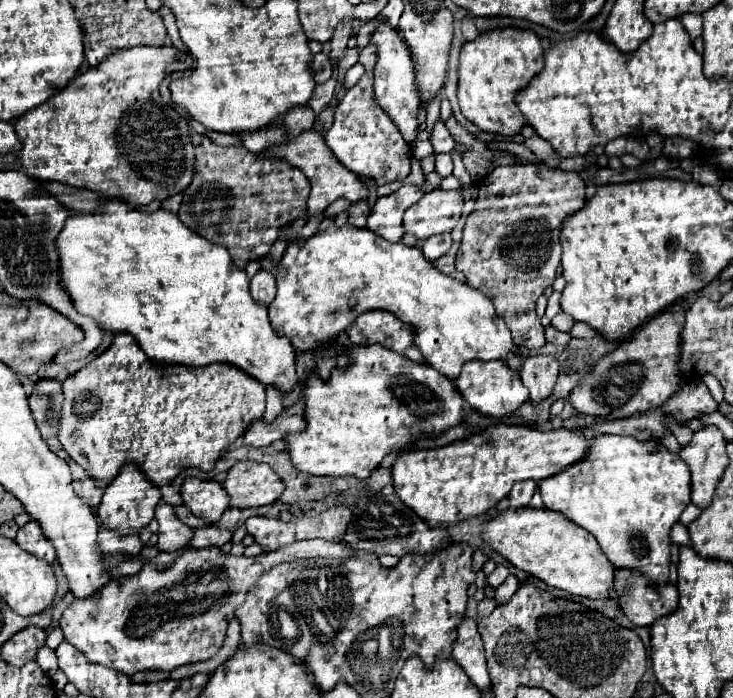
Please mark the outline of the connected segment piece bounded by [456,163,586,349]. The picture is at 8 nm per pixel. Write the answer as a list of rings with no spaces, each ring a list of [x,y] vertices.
[[[514,163],[508,167],[496,167],[478,183],[474,211],[466,217],[464,237],[456,255],[456,269],[466,275],[470,287],[482,291],[494,303],[496,313],[506,321],[514,343],[518,345],[540,349],[546,343],[544,327],[536,315],[536,299],[554,283],[556,269],[560,267],[560,223],[564,217],[578,211],[584,201],[586,185],[580,175],[552,169],[548,165]]]

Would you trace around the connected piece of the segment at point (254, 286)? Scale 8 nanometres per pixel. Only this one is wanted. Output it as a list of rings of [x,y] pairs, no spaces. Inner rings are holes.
[[[260,269],[252,281],[250,281],[250,293],[254,297],[256,303],[262,303],[264,307],[268,307],[276,295],[276,279],[270,271]]]

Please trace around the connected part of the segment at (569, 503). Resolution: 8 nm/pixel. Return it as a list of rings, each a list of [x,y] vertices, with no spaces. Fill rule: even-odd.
[[[582,427],[590,443],[586,459],[566,467],[550,479],[538,481],[546,509],[564,513],[576,525],[596,537],[614,567],[638,569],[656,583],[668,581],[670,527],[690,503],[688,465],[674,465],[672,455],[660,441],[640,441],[622,435],[600,435]]]

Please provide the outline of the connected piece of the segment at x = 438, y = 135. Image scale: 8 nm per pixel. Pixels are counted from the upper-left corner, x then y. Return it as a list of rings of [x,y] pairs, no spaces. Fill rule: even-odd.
[[[438,119],[436,125],[434,125],[434,131],[432,131],[430,141],[432,141],[434,151],[438,151],[438,153],[442,153],[442,151],[452,151],[452,149],[463,153],[465,150],[465,146],[463,145],[454,145],[454,139],[452,139],[450,131],[446,129],[444,121],[440,121],[440,119]]]

